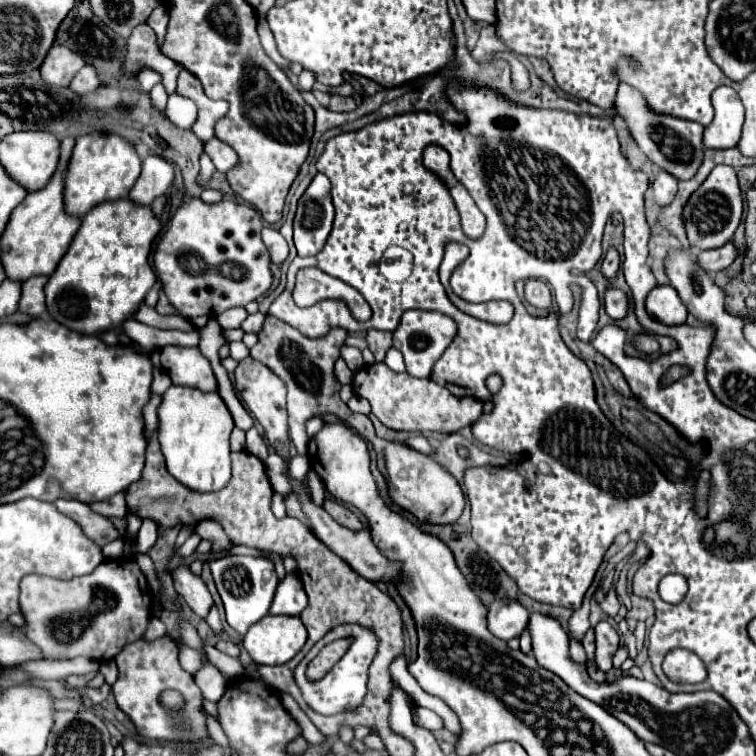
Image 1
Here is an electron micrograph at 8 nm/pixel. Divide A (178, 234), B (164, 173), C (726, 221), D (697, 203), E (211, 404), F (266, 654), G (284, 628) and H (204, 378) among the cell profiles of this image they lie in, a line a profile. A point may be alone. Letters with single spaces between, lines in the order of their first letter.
A
B
C D
E
F G
H

